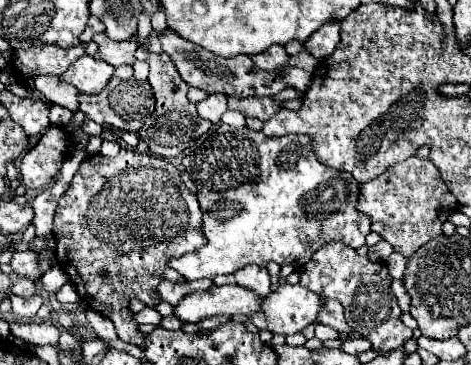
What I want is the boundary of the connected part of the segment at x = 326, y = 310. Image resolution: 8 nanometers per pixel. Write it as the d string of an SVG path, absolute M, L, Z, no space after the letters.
M322 298L322 312L318 314L318 322L330 326L330 328L336 328L340 334L352 334L352 338L358 338L358 334L354 334L354 330L350 330L350 326L346 324L344 320L344 310L342 310L342 304L338 304L336 300L328 300L328 298Z

